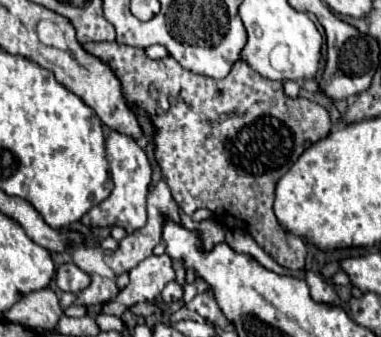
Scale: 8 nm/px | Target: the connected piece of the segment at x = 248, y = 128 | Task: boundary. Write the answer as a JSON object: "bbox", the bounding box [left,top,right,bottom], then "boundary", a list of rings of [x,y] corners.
{"bbox":[83,42,333,270],"boundary":[[[89,42],[83,48],[107,62],[121,78],[129,106],[139,104],[149,112],[157,128],[157,162],[171,188],[171,194],[175,192],[175,202],[185,210],[185,214],[191,216],[197,208],[207,208],[213,212],[213,218],[225,224],[227,228],[245,230],[283,268],[303,270],[307,258],[307,244],[301,236],[287,232],[275,220],[275,186],[279,178],[297,162],[297,158],[309,146],[329,134],[333,126],[329,112],[317,102],[305,98],[287,98],[283,94],[281,82],[273,82],[261,76],[245,60],[235,62],[229,76],[215,80],[185,70],[181,64],[175,62],[173,56],[151,60],[145,56],[143,48],[135,46],[125,46],[117,42]]]}

